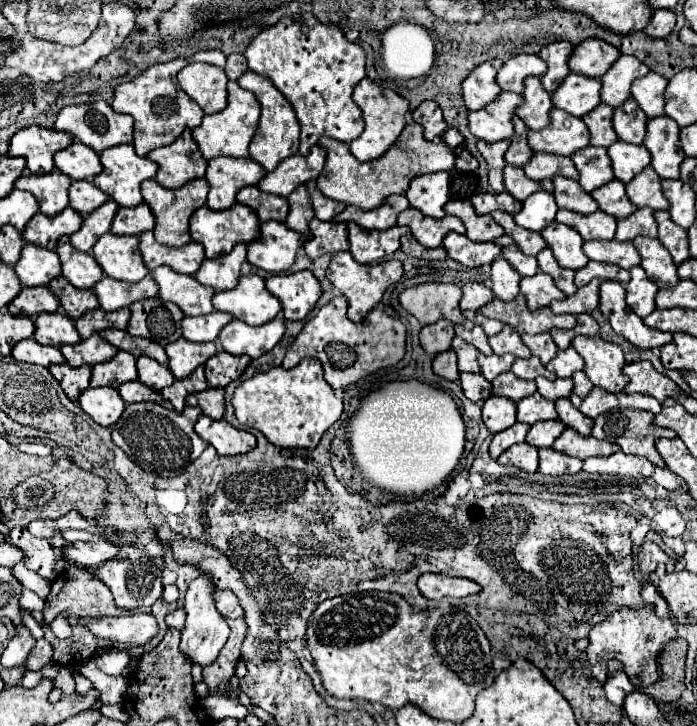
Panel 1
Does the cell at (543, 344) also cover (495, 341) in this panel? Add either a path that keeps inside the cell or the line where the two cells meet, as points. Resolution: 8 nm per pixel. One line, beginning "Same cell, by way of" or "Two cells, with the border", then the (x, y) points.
Two cells, with the border (521, 335), (522, 342), (532, 351), (533, 355)

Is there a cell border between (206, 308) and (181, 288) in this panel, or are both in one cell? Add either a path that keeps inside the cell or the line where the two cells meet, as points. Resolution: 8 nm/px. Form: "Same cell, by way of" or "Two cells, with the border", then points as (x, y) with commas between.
Same cell, by way of (199, 290)

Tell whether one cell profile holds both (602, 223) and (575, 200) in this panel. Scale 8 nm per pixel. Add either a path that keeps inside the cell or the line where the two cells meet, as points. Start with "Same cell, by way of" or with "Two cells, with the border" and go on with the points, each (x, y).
Two cells, with the border (559, 209), (565, 208), (566, 210), (572, 210), (572, 212), (579, 212), (583, 215), (591, 214), (592, 212), (596, 212), (596, 210), (599, 209)

